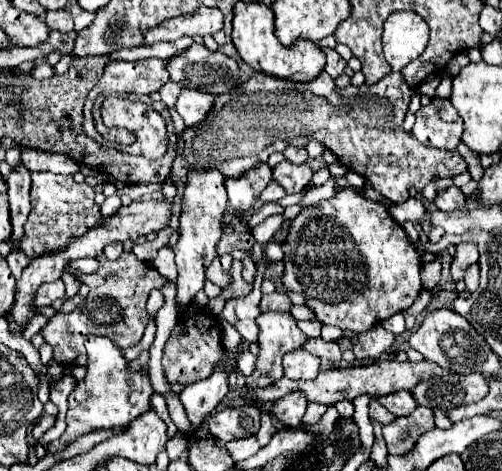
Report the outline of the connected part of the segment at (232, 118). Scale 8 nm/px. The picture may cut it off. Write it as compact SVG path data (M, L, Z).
M321 72L311 82L291 82L285 78L275 78L269 74L255 74L251 80L239 84L233 92L223 94L215 100L213 110L205 118L203 124L197 124L195 128L185 128L183 140L185 150L183 158L177 158L171 168L171 182L177 182L187 178L187 172L191 168L217 168L223 172L225 178L241 176L249 168L253 168L255 162L265 162L269 154L283 152L287 146L305 146L307 140L321 142L327 150L331 150L337 160L363 176L373 188L383 194L385 198L393 202L403 202L409 198L409 188L415 186L417 192L421 192L431 180L443 178L443 176L459 176L467 170L467 162L457 150L437 150L423 146L417 142L409 132L403 130L405 112L409 108L409 98L413 94L413 88L409 88L401 76L401 72L393 72L385 78L381 78L377 84L367 86L345 86L339 88L331 76L325 76Z

